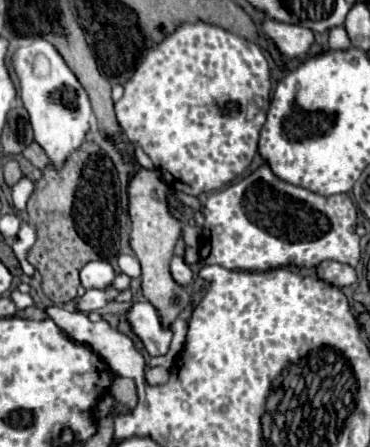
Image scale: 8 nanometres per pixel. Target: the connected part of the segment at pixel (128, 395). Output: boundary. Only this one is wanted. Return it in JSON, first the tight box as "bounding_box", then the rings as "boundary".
{"bounding_box":[109,378,137,408],"boundary":[[[119,378],[109,386],[109,392],[113,394],[113,398],[123,404],[125,408],[135,408],[137,404],[137,392],[135,392],[135,384],[129,378]]]}

